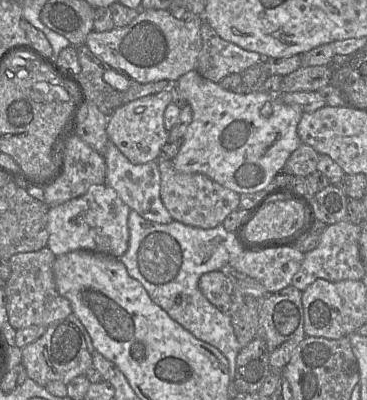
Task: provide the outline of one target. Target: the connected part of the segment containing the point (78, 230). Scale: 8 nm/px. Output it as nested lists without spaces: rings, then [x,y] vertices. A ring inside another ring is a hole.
[[[93,185],[84,195],[49,208],[47,247],[56,257],[84,250],[120,258],[128,249],[130,210],[109,185]]]

